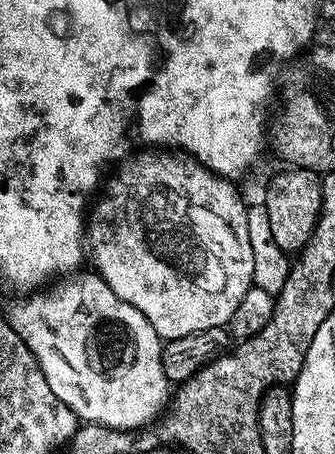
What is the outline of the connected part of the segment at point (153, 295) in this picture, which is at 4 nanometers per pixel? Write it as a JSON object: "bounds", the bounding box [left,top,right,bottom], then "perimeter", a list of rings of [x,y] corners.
{"bounds":[86,151,254,342],"perimeter":[[[164,151],[148,152],[152,153],[144,153],[141,157],[126,162],[124,169],[117,171],[116,177],[110,178],[109,176],[103,182],[98,196],[91,202],[90,212],[86,217],[86,249],[90,254],[90,261],[96,264],[93,265],[95,272],[99,273],[100,278],[108,284],[110,291],[114,291],[118,299],[126,299],[130,307],[138,307],[138,311],[146,315],[150,327],[154,327],[156,334],[165,342],[178,339],[180,336],[188,336],[194,332],[206,331],[207,328],[225,327],[236,312],[238,303],[242,302],[242,297],[254,285],[254,254],[251,250],[250,234],[247,231],[249,206],[240,198],[239,191],[232,186],[235,184],[229,178],[213,173],[211,169],[201,165],[191,156],[180,155],[180,158],[176,158],[167,157],[164,154],[167,152]]]}

